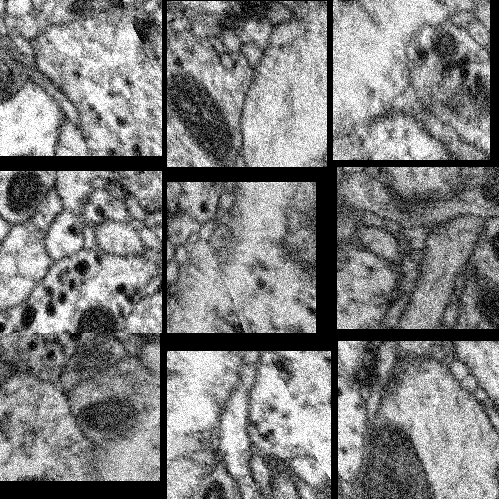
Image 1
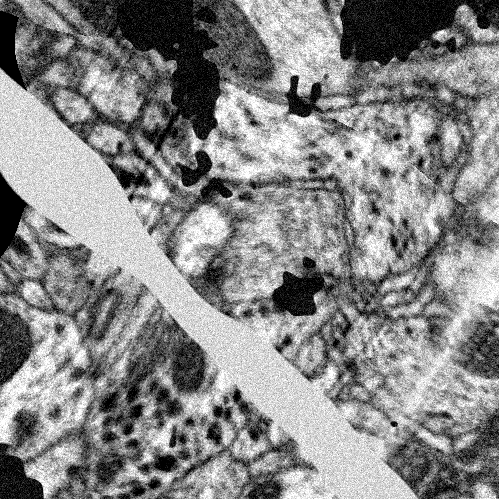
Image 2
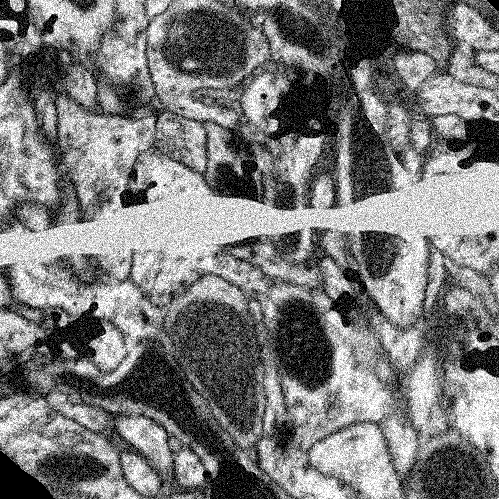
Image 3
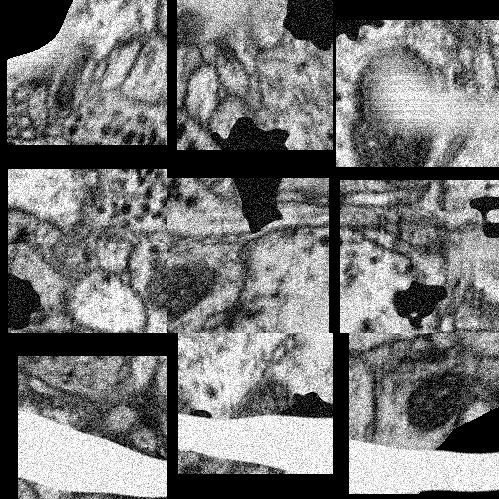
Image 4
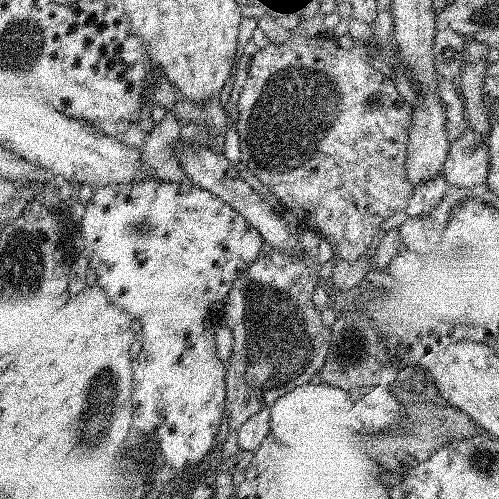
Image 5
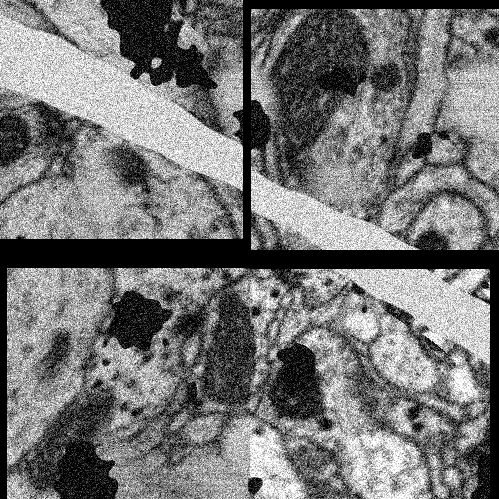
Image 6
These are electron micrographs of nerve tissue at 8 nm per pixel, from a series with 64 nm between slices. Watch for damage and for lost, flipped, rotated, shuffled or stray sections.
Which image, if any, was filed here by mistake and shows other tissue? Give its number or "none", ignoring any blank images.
3

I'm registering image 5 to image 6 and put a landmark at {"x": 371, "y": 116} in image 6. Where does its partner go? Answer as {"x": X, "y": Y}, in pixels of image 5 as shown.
{"x": 368, "y": 139}

